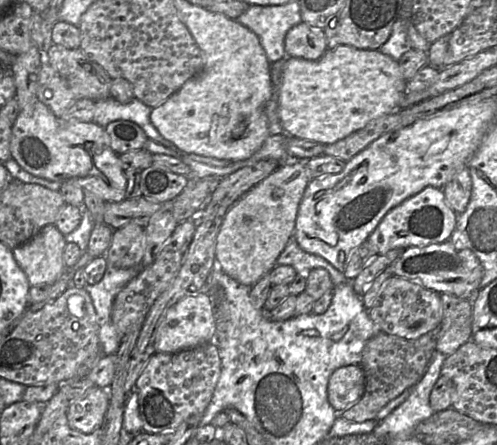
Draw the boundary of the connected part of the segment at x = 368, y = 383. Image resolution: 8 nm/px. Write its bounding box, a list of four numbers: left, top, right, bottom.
[339,331,433,423]

